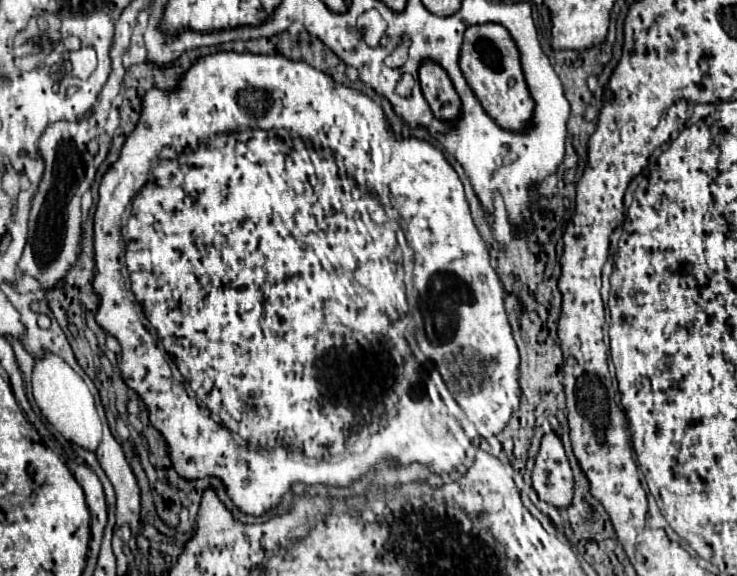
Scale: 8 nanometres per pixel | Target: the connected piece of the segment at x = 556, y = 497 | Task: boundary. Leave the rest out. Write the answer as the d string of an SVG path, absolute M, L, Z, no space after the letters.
M555 431L545 433L541 439L531 481L541 501L559 509L567 509L573 505L575 479L561 437Z

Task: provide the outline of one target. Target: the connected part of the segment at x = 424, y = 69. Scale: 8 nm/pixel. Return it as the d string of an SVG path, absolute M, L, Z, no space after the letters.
M423 61L419 67L419 83L435 117L451 121L461 111L459 95L447 71L435 61Z

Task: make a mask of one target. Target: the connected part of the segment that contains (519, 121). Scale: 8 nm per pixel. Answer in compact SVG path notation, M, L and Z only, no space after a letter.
M483 23L467 27L459 65L469 87L481 101L483 109L497 121L497 125L509 131L519 131L527 127L527 121L531 119L533 101L519 65L519 51L503 25Z

